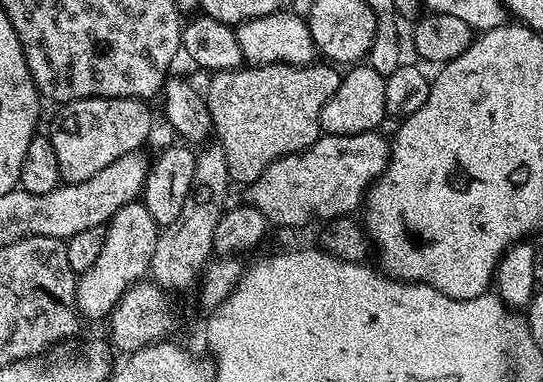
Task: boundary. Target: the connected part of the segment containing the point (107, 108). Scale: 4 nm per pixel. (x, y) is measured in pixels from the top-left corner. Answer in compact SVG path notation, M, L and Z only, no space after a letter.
M77 99L61 104L55 110L58 112L50 123L48 134L52 149L56 149L56 161L60 165L63 180L67 183L88 181L88 177L96 177L104 165L112 165L112 161L138 151L141 143L150 135L150 106L145 99Z

